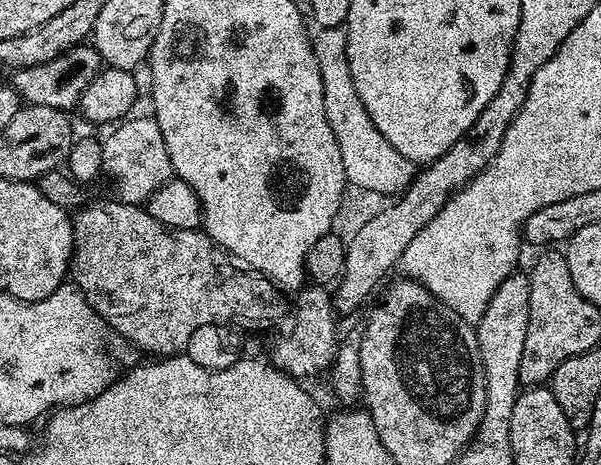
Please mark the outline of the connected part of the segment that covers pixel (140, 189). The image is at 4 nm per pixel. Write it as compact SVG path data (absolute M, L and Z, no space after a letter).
M129 117L114 126L102 140L102 172L113 179L116 198L127 205L144 204L172 177L171 160L153 117Z

